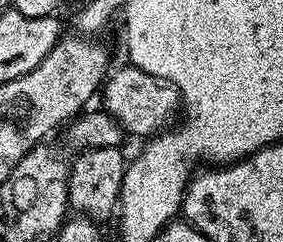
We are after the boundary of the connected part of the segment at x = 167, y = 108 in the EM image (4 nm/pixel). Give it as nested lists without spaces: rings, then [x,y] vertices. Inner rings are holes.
[[[124,64],[124,69],[119,69],[106,78],[101,89],[103,97],[102,108],[111,114],[113,119],[123,128],[124,134],[142,139],[150,139],[166,130],[171,120],[176,120],[181,109],[179,92],[173,83],[161,79],[157,75],[149,75],[135,65]]]

